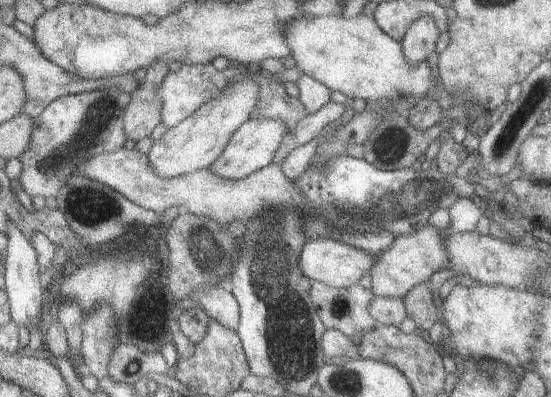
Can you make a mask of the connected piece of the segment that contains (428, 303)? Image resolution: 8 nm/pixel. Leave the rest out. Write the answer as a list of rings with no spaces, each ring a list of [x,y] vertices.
[[[428,282],[417,284],[403,298],[407,316],[414,320],[416,326],[426,333],[439,318],[434,305],[435,294],[427,287]]]

